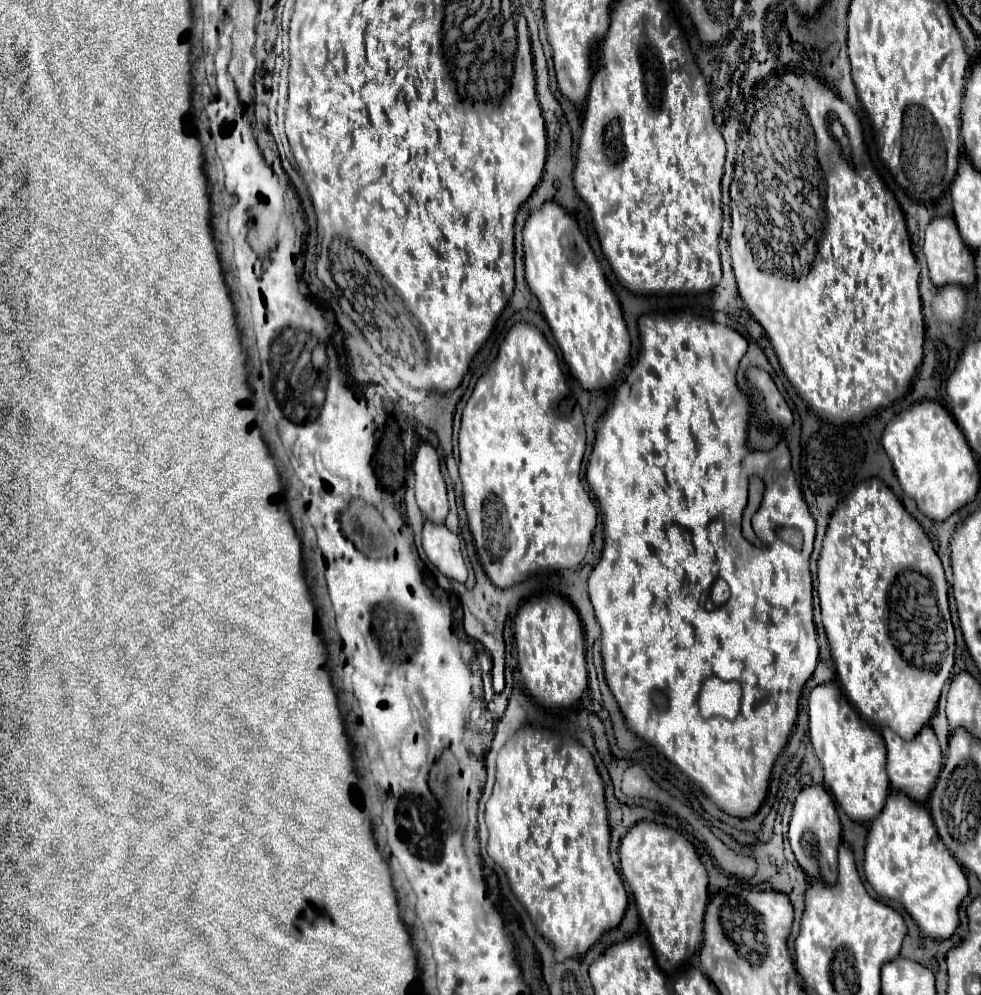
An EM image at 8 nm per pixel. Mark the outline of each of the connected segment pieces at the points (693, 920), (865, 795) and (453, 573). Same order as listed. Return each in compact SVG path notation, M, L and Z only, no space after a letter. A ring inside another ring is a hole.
M636 822L620 842L620 864L650 934L658 966L674 974L700 946L708 904L708 874L692 842L670 826Z
M836 682L816 686L808 698L810 742L824 768L824 782L842 810L856 822L872 822L884 808L890 792L886 748L882 736L852 708Z
M430 520L424 522L422 530L422 548L428 560L446 576L466 582L468 570L460 550L460 538L448 530L444 524L432 524Z

